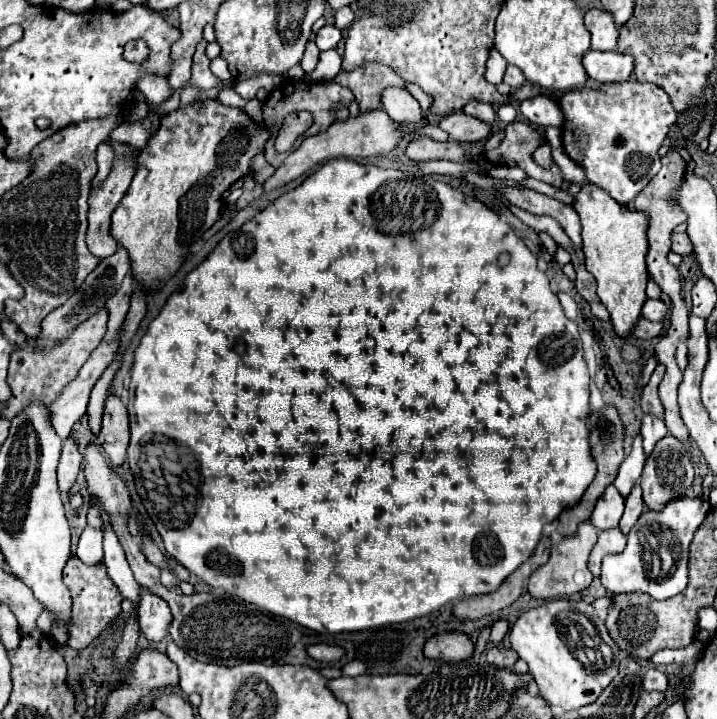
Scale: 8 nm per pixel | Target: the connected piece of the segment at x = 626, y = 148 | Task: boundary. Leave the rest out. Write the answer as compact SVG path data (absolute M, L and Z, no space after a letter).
M627 80L619 84L601 84L597 88L577 88L563 92L559 98L559 106L565 116L565 122L561 126L563 130L561 138L567 156L585 170L589 182L607 190L617 202L622 202L621 204L632 202L645 188L645 184L659 172L661 158L657 152L663 146L669 128L677 122L677 112L673 110L665 90L659 88L657 84Z

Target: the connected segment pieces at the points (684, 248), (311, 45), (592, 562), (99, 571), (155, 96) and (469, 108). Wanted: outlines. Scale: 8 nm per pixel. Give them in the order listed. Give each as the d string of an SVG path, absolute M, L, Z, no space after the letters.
M675 232L671 236L671 252L681 254L681 256L687 256L687 254L691 254L691 250L693 250L693 246L691 246L687 234L677 234Z
M309 40L307 42L307 48L305 48L305 54L303 54L303 58L301 58L301 68L303 68L303 72L305 74L311 74L313 70L315 70L315 66L317 66L317 62L319 62L319 48L315 46L315 42L313 40Z
M609 528L607 532L599 532L599 540L593 546L593 552L589 556L589 570L593 576L601 574L601 560L605 554L621 552L625 548L627 536L621 532L621 528Z
M71 556L67 560L65 568L63 568L63 580L65 580L65 586L71 592L71 598L73 598L71 618L69 618L69 624L67 624L69 646L75 648L75 650L83 650L83 648L91 646L101 634L115 627L115 622L122 612L121 602L123 597L109 578L109 574L105 572L103 562L95 564L95 566L87 566L77 556Z
M143 74L139 80L137 80L137 88L145 94L147 98L147 104L161 104L163 100L167 100L173 90L169 88L167 80L157 76L157 74Z
M471 100L469 104L465 104L465 114L469 116L477 116L481 120L485 120L487 124L491 124L495 120L495 112L493 112L493 106L491 104L485 104L481 100Z

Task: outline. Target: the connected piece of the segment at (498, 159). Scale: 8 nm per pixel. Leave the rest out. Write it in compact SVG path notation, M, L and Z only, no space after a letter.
M515 120L505 126L505 138L501 140L501 144L495 150L487 152L485 156L497 166L519 166L531 178L537 178L537 180L553 184L553 186L561 186L563 176L561 176L559 168L553 168L553 172L543 170L531 158L531 154L537 150L537 146L541 146L541 142L543 142L543 138L533 126L529 126L527 122Z

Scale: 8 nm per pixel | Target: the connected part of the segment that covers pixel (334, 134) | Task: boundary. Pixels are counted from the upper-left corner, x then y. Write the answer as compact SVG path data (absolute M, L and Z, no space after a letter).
M383 108L379 110L369 110L369 112L361 112L357 116L349 116L347 120L335 120L335 124L331 124L325 132L305 138L301 142L301 146L297 150L293 150L287 160L275 170L275 174L265 182L265 190L275 190L295 178L299 178L301 174L325 164L327 160L333 158L367 158L367 156L377 156L377 154L387 154L391 152L401 140L403 140L405 132L403 126L397 124L395 120L389 118L389 114L385 114Z

